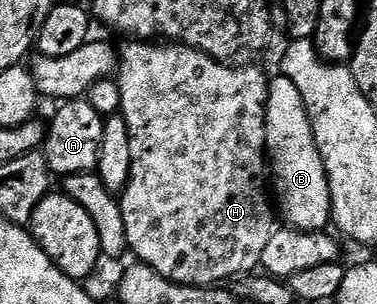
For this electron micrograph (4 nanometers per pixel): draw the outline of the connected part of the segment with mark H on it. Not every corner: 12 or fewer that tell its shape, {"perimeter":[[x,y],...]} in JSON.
{"perimeter":[[117,53],[127,248],[183,285],[275,234],[268,74]]}

